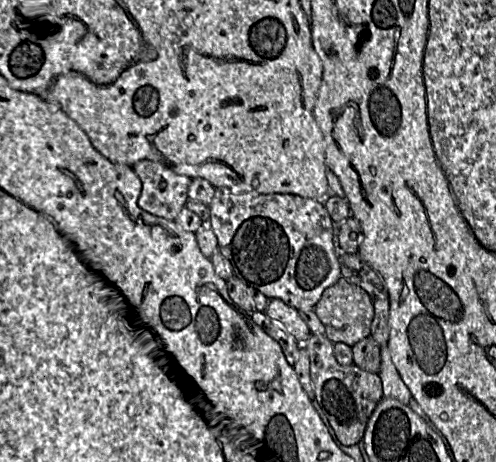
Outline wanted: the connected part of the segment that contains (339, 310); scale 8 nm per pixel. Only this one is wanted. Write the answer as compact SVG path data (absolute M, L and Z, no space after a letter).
M344 277L324 290L313 310L325 327L325 336L333 343L343 342L352 347L370 335L374 317L372 301L364 289L350 283Z

